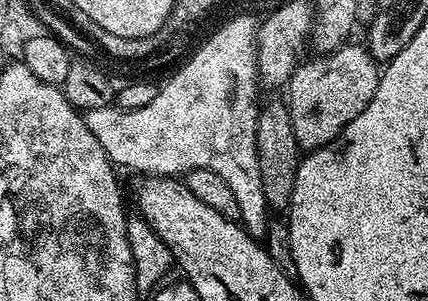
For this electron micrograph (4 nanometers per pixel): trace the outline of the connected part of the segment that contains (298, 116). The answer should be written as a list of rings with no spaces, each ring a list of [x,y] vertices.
[[[346,42],[331,53],[318,55],[316,57],[318,60],[313,60],[310,64],[302,63],[295,67],[293,75],[287,81],[287,89],[289,88],[287,105],[294,126],[295,142],[306,153],[315,152],[330,144],[352,120],[359,118],[359,114],[363,114],[363,110],[375,94],[379,79],[378,61],[373,59],[368,47],[361,45],[360,48],[353,43]]]

